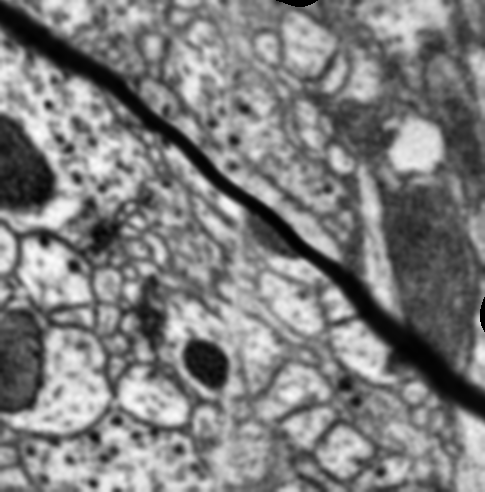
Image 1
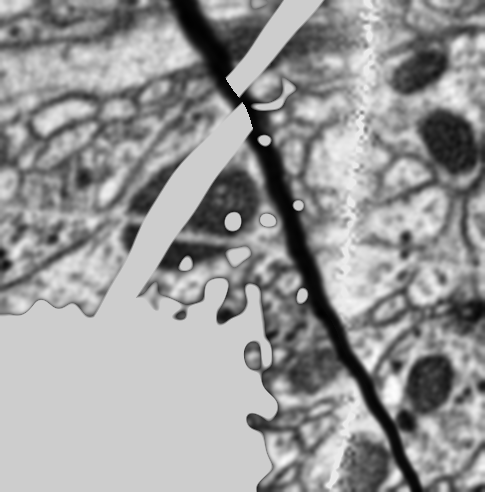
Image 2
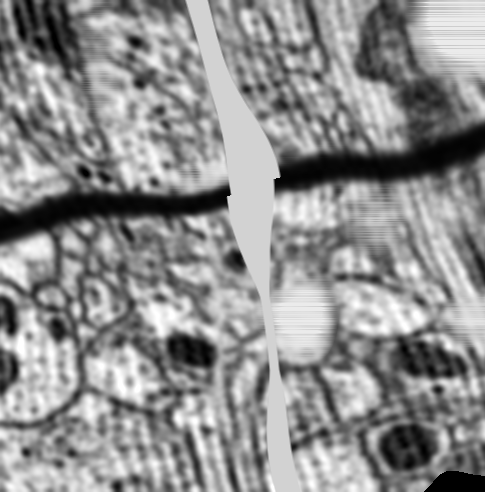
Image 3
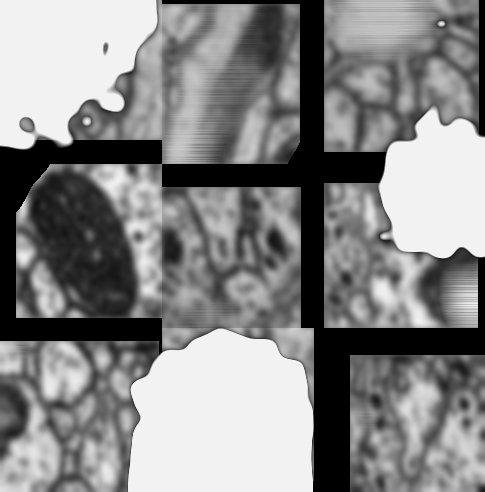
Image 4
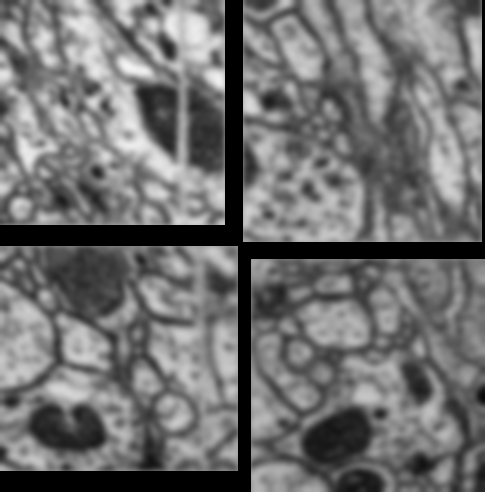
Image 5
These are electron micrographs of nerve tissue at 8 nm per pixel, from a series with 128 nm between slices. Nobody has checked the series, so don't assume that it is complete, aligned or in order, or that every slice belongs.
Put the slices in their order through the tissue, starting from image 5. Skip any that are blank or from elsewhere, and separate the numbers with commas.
5, 2, 4, 3, 1

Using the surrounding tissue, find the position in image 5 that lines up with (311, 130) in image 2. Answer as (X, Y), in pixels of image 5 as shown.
(361, 302)

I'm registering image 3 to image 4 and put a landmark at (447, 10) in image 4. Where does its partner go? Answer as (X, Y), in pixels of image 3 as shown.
(325, 223)

